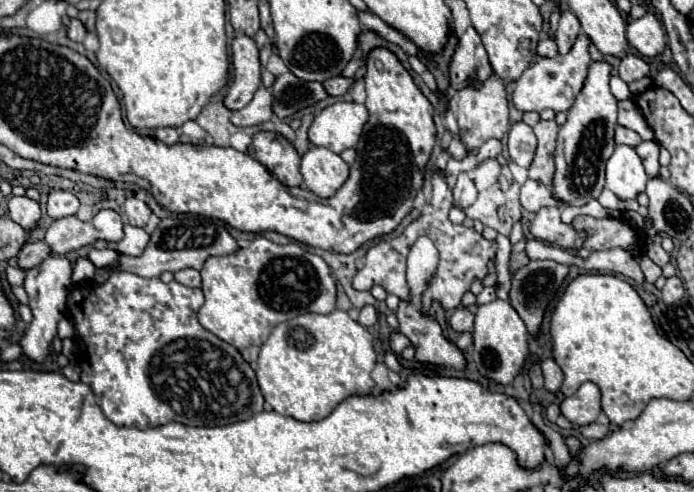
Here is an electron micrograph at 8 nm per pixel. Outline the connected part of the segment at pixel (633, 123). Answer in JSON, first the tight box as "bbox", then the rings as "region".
{"bbox":[618,100,654,140],"region":[[[622,100],[618,104],[618,124],[638,132],[642,136],[642,140],[654,138],[650,128],[646,128],[646,120],[642,120],[642,112],[638,112],[638,108],[634,108],[632,100]]]}

